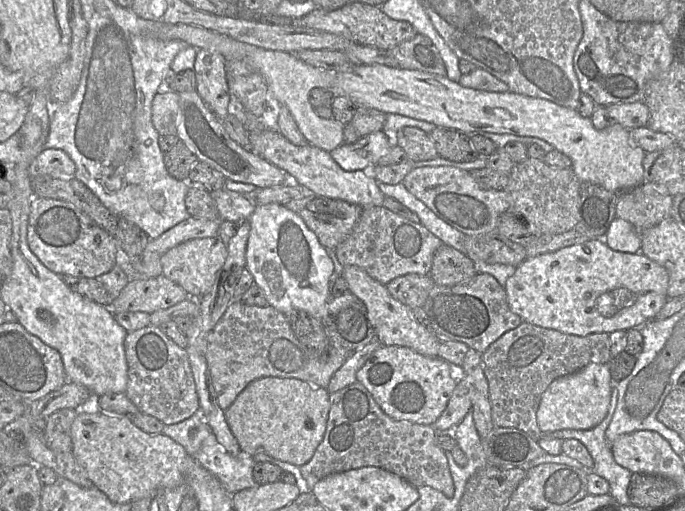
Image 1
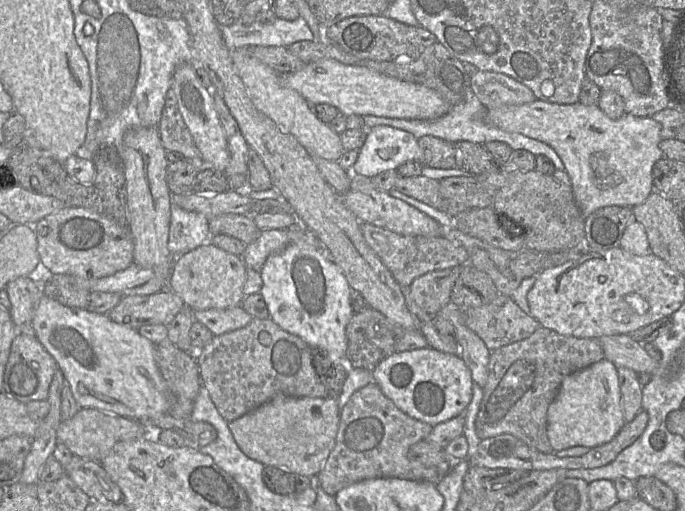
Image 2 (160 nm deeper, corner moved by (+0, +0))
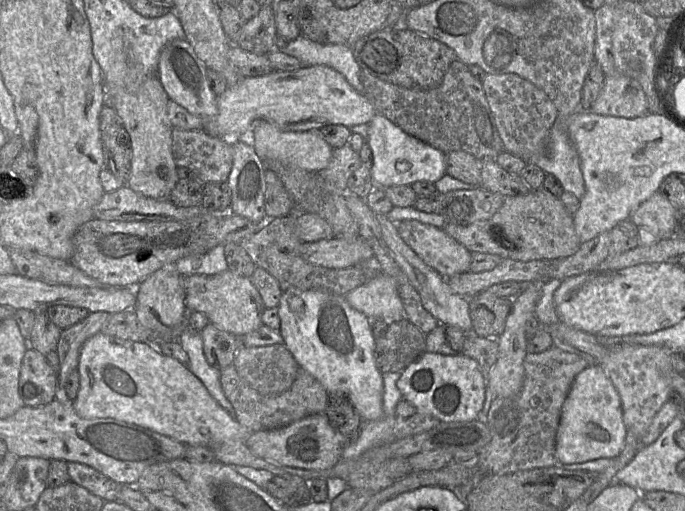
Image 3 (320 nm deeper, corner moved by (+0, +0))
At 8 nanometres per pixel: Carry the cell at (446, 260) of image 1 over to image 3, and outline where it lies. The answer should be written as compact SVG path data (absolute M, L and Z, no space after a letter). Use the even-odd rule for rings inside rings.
M487 291L467 298L473 331L481 337L497 339L505 329L512 308L510 298L498 297Z

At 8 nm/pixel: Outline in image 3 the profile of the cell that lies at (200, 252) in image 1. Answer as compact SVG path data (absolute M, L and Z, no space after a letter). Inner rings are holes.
M230 270L209 276L203 291L186 292L184 302L188 310L205 314L210 323L237 337L242 337L263 325L261 317L266 309L251 279L238 276Z

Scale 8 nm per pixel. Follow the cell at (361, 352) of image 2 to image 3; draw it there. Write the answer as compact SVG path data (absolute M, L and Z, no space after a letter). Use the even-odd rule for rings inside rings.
M409 319L388 323L383 337L375 339L375 360L379 370L402 372L425 351L425 333Z

